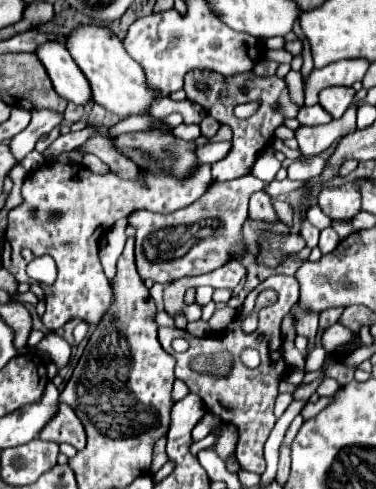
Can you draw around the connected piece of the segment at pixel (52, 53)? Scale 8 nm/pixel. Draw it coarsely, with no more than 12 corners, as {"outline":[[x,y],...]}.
{"outline":[[58,40],[40,44],[34,54],[54,90],[84,106],[90,84]]}

